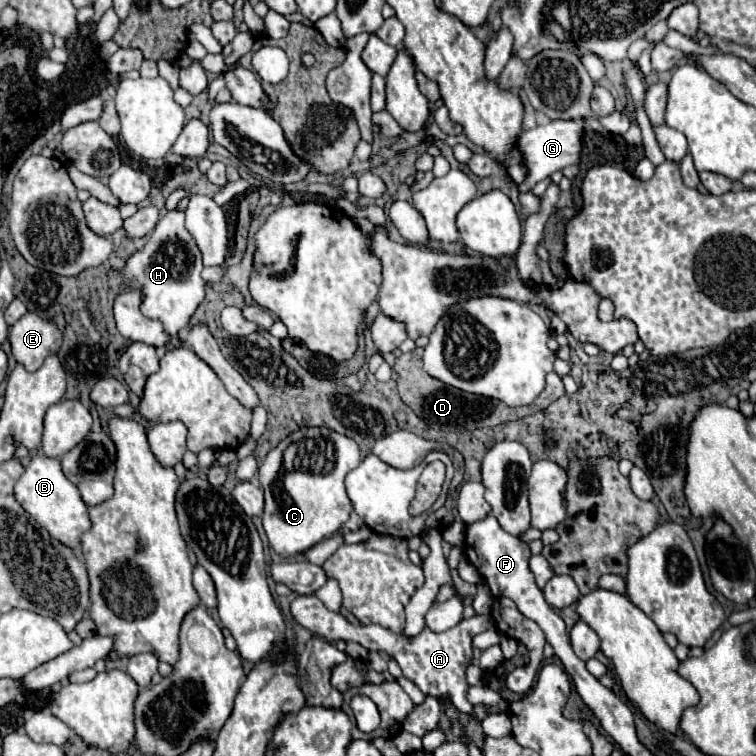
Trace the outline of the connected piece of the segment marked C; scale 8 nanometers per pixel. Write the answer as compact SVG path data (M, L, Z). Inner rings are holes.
M301 428L267 454L259 466L259 484L265 490L263 528L279 556L301 554L315 542L333 536L345 524L353 508L345 494L343 478L359 462L359 446L351 438L327 428ZM289 448L295 448L295 456L291 464L285 464Z

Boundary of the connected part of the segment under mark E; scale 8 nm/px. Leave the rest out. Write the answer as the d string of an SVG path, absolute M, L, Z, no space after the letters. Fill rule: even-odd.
M27 312L9 330L11 354L27 372L35 372L49 354L61 348L61 332L55 322L47 322L37 314Z

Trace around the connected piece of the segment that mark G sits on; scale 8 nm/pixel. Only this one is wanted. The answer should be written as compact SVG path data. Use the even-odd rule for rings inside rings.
M551 120L545 126L537 126L531 130L523 130L515 142L523 166L527 170L527 176L521 184L511 182L513 188L519 192L529 192L537 182L549 178L553 172L563 170L565 166L577 164L579 162L579 152L581 152L581 134L583 134L583 122L581 120Z

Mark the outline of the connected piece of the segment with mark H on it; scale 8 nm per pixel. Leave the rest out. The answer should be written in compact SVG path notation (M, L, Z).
M173 208L167 210L153 228L149 240L141 250L135 250L121 268L125 286L141 290L141 312L147 318L161 320L169 334L177 334L187 328L189 318L205 298L205 280L201 278L203 258L195 238L183 224L185 210Z

